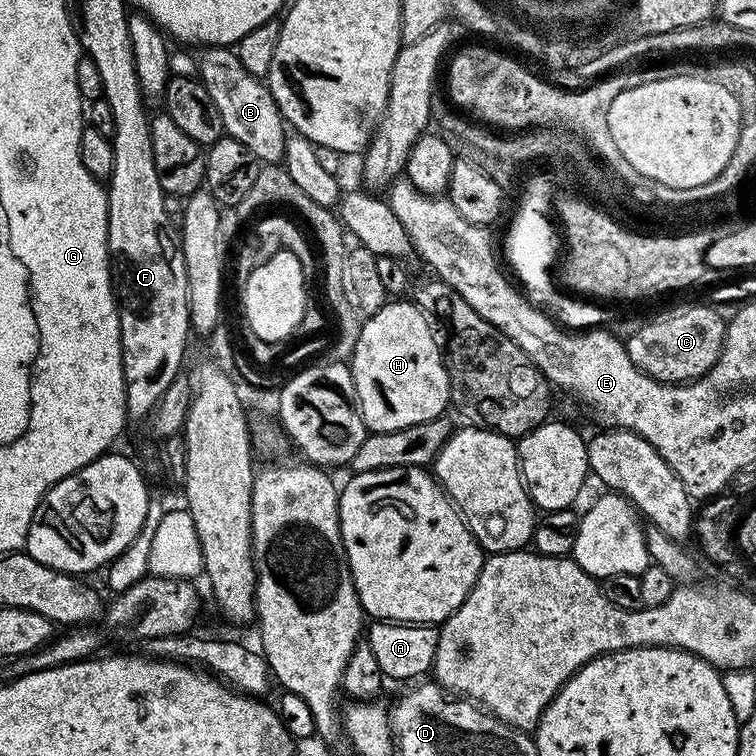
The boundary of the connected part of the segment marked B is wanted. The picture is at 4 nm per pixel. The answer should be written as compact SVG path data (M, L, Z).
M204 46L194 57L198 78L206 86L214 106L218 106L225 133L242 142L242 146L246 146L246 150L250 150L250 154L254 154L265 165L280 164L284 159L286 138L290 132L267 83L261 77L250 74L231 47Z

